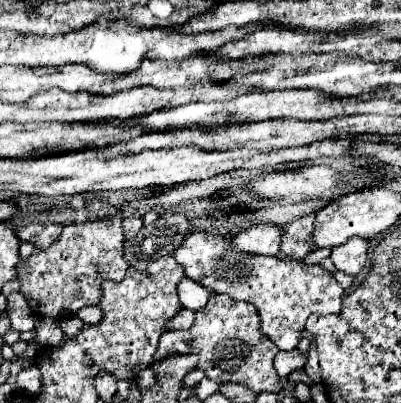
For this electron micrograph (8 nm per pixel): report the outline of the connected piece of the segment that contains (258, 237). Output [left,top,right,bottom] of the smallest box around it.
[232,224,284,256]

